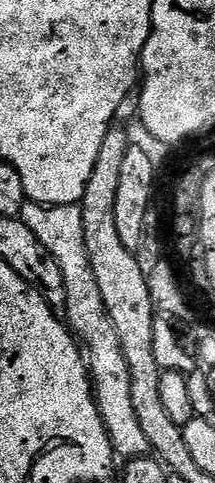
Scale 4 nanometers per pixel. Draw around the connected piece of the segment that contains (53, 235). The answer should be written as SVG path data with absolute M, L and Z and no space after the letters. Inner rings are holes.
M26 201L19 217L23 224L27 224L27 228L31 228L31 232L35 232L39 244L43 244L43 248L47 248L51 256L55 256L55 264L59 264L59 272L63 272L63 314L69 329L80 339L87 351L87 362L91 367L92 381L95 383L97 407L109 433L114 455L121 460L146 457L150 453L149 441L143 428L139 428L139 419L135 417L135 407L131 402L129 365L123 356L115 324L111 324L111 316L103 304L99 284L95 284L95 272L91 272L87 240L83 240L83 216L80 205L44 206L38 202Z

